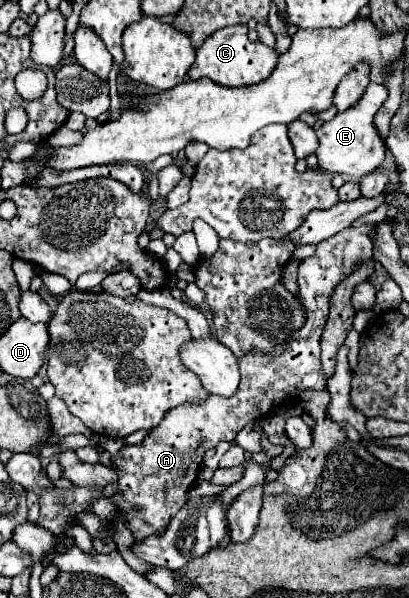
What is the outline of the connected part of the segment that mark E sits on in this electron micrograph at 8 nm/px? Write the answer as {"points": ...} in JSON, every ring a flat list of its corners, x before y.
{"points":[[369,83,363,97,349,109,337,113,331,121,323,123,317,129,319,147,315,151,319,169,327,173,339,173,339,175,351,175,351,177,363,177,371,171,375,171,381,161,385,159,385,143,381,141,379,133,375,133,373,117,387,99,387,89,379,83]]}

